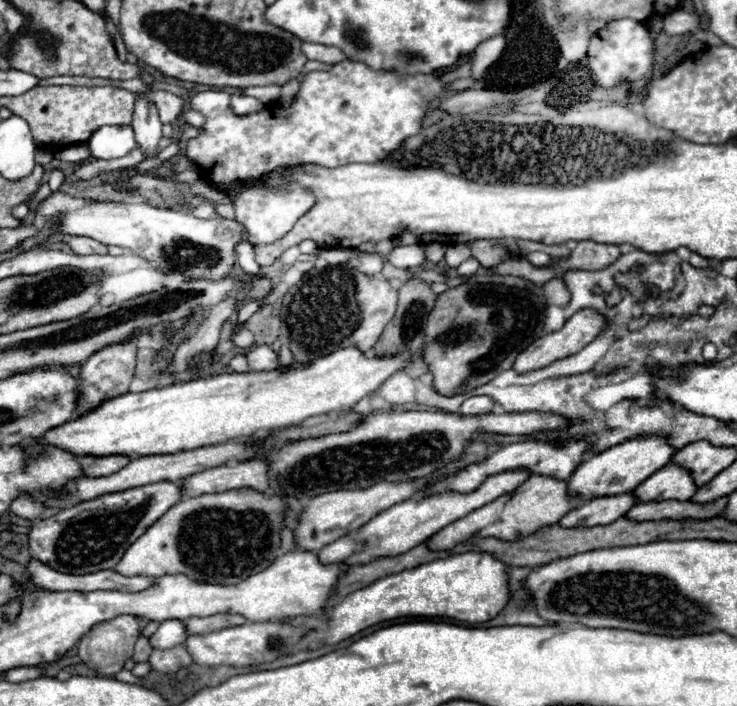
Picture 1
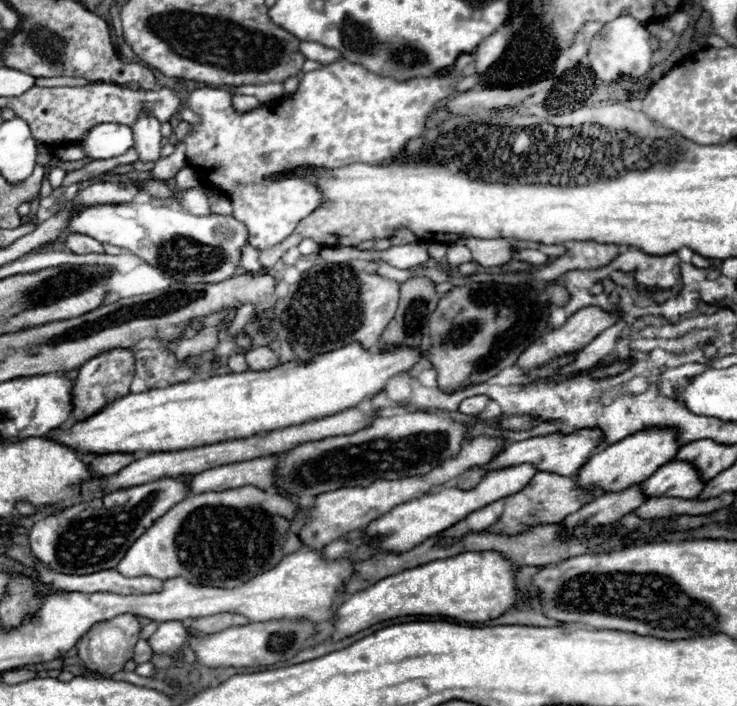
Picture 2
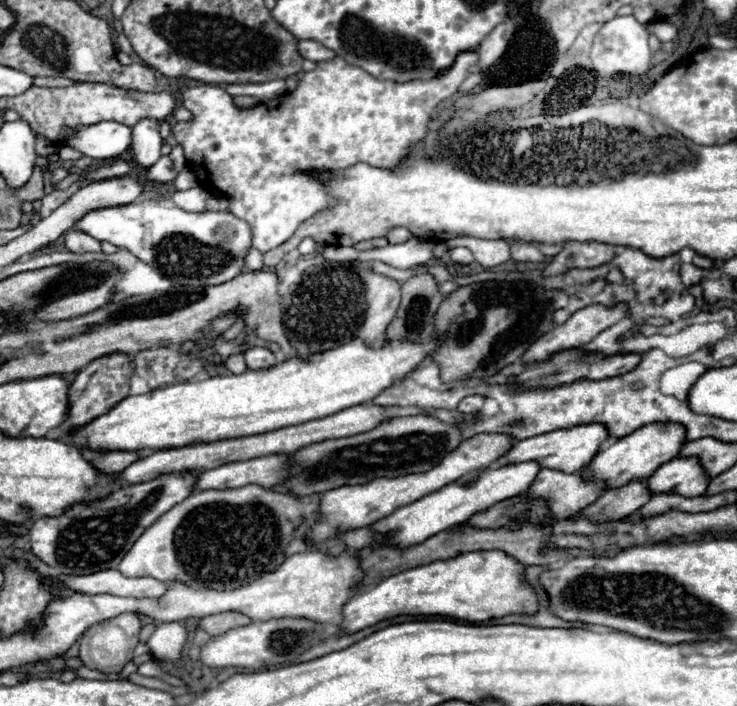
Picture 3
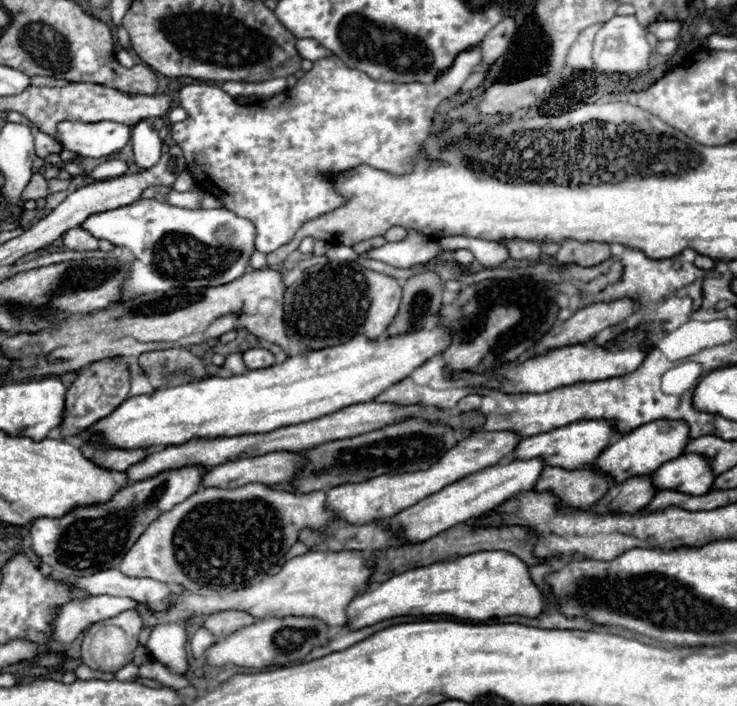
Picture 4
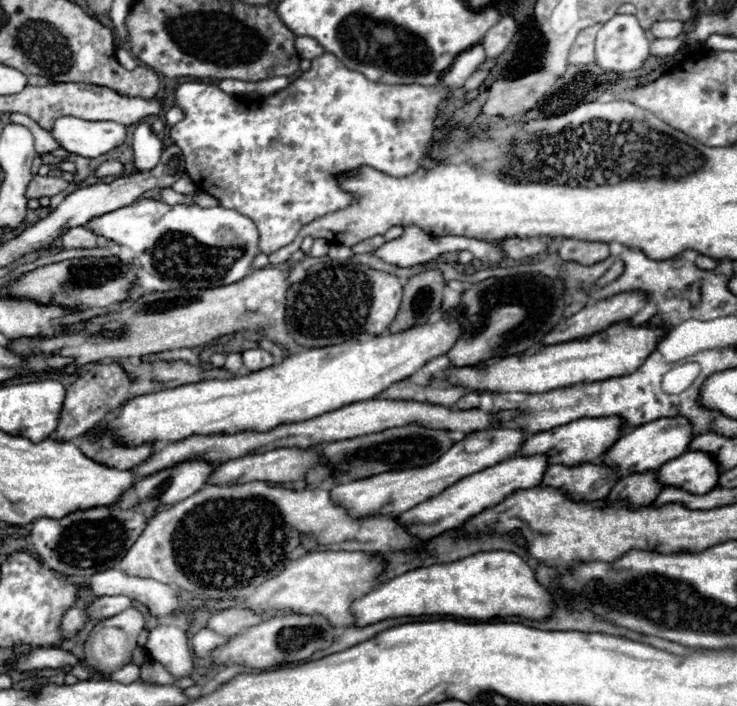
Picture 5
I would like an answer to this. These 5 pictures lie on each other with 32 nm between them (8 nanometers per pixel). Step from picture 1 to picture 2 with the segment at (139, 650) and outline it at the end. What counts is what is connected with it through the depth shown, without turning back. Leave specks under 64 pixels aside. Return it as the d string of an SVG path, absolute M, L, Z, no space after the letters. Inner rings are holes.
M138 640L138 644L136 644L136 648L134 648L134 662L136 664L142 664L142 662L148 662L152 658L152 648L150 648L150 644L146 642L146 640Z

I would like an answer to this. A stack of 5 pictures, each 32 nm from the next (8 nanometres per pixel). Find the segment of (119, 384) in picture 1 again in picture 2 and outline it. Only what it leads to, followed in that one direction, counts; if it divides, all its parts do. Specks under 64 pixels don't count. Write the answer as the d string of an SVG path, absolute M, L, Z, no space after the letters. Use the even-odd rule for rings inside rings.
M112 348L90 358L82 368L74 384L74 420L84 420L100 412L108 402L122 398L130 392L130 382L134 376L134 348Z

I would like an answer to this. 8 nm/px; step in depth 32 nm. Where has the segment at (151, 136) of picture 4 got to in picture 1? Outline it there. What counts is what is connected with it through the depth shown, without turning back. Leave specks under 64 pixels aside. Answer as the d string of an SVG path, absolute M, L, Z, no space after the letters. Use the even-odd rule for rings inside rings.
M144 94L136 98L134 116L132 116L132 130L136 134L140 150L148 158L154 158L156 156L156 144L162 138L162 122L158 118L156 106Z

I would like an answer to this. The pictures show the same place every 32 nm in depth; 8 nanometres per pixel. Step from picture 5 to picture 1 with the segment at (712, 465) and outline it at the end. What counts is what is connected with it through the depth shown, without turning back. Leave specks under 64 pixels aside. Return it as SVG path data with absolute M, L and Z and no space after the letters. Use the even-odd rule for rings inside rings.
M668 464L644 480L636 490L640 502L648 500L690 500L696 492L696 484L686 468Z

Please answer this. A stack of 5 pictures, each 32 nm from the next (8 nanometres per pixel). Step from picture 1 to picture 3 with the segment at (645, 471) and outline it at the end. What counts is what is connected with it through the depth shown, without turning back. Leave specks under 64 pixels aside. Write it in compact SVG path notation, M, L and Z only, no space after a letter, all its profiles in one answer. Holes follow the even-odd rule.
M648 424L616 442L608 442L596 452L592 464L588 464L582 472L588 476L596 476L596 480L604 480L606 488L622 488L628 480L646 480L650 478L662 464L674 460L684 444L684 428L680 424Z

